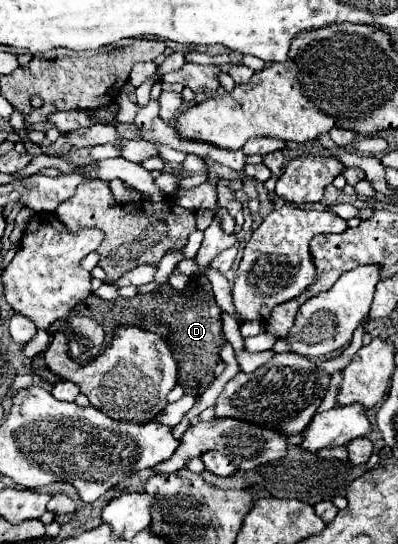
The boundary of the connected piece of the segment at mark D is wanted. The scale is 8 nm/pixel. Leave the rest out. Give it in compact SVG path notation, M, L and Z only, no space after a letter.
M206 276L192 278L188 290L176 292L170 284L160 286L154 292L148 294L138 294L134 298L116 298L116 300L102 300L94 294L88 296L86 302L82 302L76 308L76 314L90 316L98 324L104 326L106 330L106 342L104 348L110 346L110 340L114 338L114 332L118 326L140 326L140 318L152 318L158 324L170 326L174 338L166 340L170 348L174 348L174 360L178 360L178 384L184 388L186 394L192 396L202 396L204 390L214 382L214 366L220 356L220 348L224 344L224 332L222 332L222 318L220 318L220 308L214 300L212 284Z

